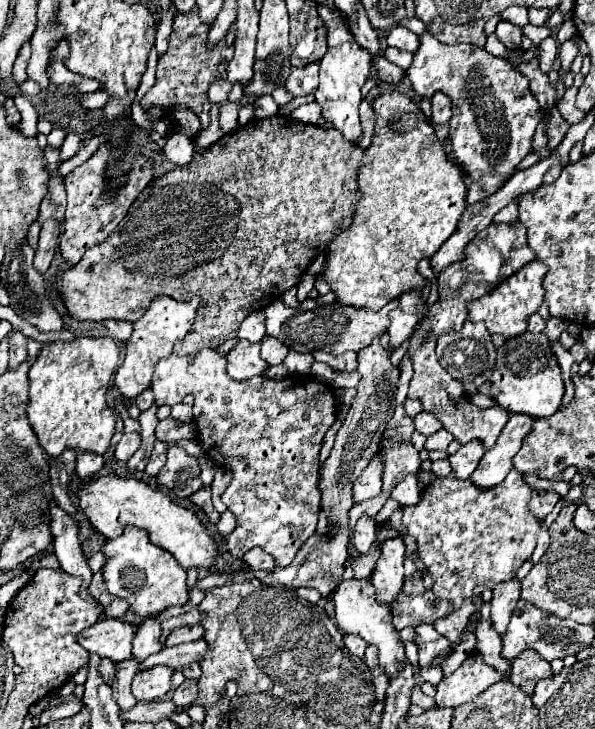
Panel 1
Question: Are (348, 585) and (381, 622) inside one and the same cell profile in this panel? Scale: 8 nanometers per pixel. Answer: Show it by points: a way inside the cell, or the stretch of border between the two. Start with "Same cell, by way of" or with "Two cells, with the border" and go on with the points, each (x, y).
Same cell, by way of (362, 610)

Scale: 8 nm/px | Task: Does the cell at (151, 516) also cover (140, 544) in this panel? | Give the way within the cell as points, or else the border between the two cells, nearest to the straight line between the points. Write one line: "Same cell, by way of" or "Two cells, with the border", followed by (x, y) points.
Two cells, with the border (114, 539), (121, 536), (126, 527), (137, 527), (138, 529), (145, 530), (155, 546), (160, 546), (163, 550), (167, 550), (167, 552)

